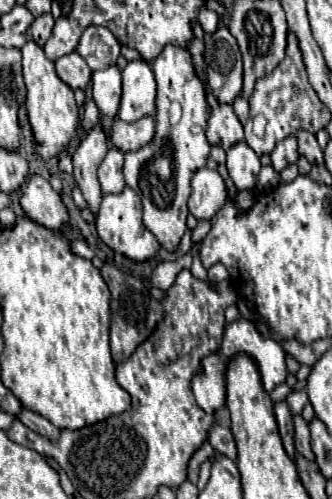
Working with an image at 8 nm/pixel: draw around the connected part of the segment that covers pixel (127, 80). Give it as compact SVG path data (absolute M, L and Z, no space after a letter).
M130 61L122 71L122 103L118 117L122 121L138 121L140 117L154 115L156 81L146 61Z

